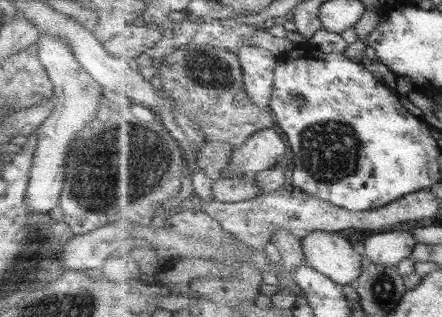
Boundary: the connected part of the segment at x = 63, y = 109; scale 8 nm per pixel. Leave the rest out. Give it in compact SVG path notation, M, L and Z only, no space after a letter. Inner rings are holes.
M40 32L36 39L36 54L38 62L42 64L47 78L52 82L54 90L54 110L48 114L48 118L34 130L36 142L32 154L32 166L28 170L28 184L24 192L24 203L30 213L49 213L51 208L58 204L60 188L64 184L64 166L70 142L74 140L76 132L88 120L96 116L96 108L100 102L100 86L94 84L92 78L80 70L78 62L72 56L72 50L66 46L64 40L58 36L52 37L48 33Z

